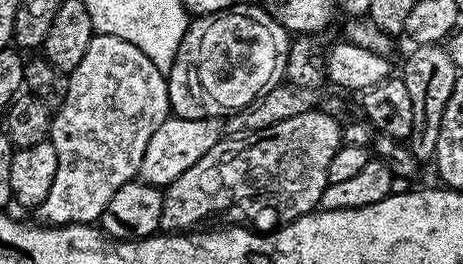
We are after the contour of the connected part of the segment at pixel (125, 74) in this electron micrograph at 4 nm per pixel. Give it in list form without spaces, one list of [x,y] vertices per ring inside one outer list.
[[[96,34],[82,56],[82,64],[68,75],[66,100],[55,107],[52,115],[50,141],[58,156],[58,172],[54,172],[54,184],[50,184],[50,196],[35,207],[41,223],[49,226],[73,226],[79,222],[95,223],[102,216],[110,196],[122,188],[122,184],[133,181],[139,172],[139,165],[146,151],[150,136],[158,126],[170,117],[168,104],[168,79],[165,71],[150,64],[150,56],[138,52],[134,44],[118,36]]]

